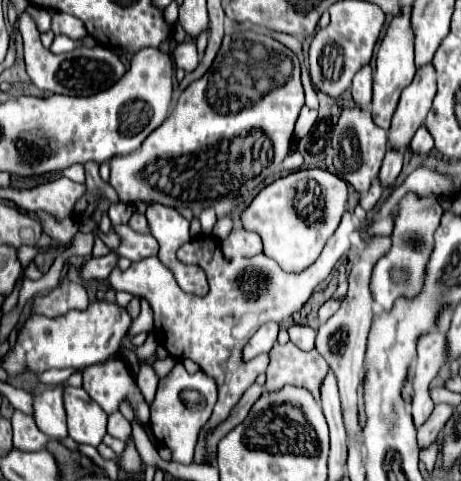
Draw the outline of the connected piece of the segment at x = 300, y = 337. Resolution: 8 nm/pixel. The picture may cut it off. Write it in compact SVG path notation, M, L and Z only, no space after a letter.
M293 325L291 329L289 329L289 337L291 337L291 341L299 347L299 349L313 349L313 341L315 341L315 337L313 337L313 329L309 329L309 327L303 327L303 325Z

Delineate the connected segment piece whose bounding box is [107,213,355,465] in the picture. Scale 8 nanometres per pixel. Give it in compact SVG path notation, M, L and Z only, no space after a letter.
M345 213L341 219L341 225L329 237L321 257L301 273L285 273L283 269L279 269L279 265L275 261L271 263L271 259L265 257L265 281L263 281L263 289L257 289L257 291L243 291L239 283L243 281L243 277L261 275L261 267L259 267L259 273L253 273L257 269L255 261L253 261L249 265L249 269L245 269L245 273L235 273L231 263L223 259L219 241L213 237L197 237L197 239L181 245L177 251L177 259L181 263L193 263L205 271L207 281L209 281L209 293L205 297L197 297L197 295L181 291L173 273L165 265L161 265L161 261L157 257L149 257L139 263L131 263L131 267L127 271L121 271L117 267L111 271L111 275L107 277L111 287L115 287L117 291L129 291L151 303L153 313L155 313L155 323L159 323L159 329L155 331L155 335L157 333L161 335L161 343L169 351L169 355L175 359L195 361L217 383L219 397L217 397L209 423L205 423L205 427L201 429L201 435L197 437L193 463L199 463L199 465L209 463L207 449L205 449L205 437L219 423L223 423L229 417L231 409L239 403L239 399L247 391L247 387L251 387L255 383L257 376L266 372L269 364L268 353L244 363L241 359L241 349L245 347L249 337L263 323L267 323L267 321L279 323L305 305L305 301L311 297L313 289L331 273L333 265L349 251L349 233L353 233L353 231L355 231L355 219L351 213Z

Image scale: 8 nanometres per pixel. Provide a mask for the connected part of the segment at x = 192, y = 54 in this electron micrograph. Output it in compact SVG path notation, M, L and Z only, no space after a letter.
M183 41L177 45L177 49L173 51L173 57L175 57L175 65L183 71L193 71L199 63L199 53L197 53L197 47L195 47L195 41Z

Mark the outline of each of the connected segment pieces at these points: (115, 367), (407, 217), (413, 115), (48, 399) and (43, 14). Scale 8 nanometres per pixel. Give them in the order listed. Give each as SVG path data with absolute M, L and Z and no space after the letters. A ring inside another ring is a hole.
M121 357L85 367L83 389L105 409L107 415L119 411L119 405L127 401L143 423L149 421L149 405L145 403L127 363Z
M407 193L405 199L399 201L397 213L395 213L395 229L391 235L391 239L393 239L391 251L379 259L379 263L373 269L373 279L371 279L373 297L383 309L391 309L397 297L401 297L401 295L413 297L421 289L423 275L425 275L425 263L433 249L433 233L439 227L441 213L443 213L443 209L435 197L417 197L413 193ZM393 269L407 271L409 279L405 279L403 283L395 283L391 279Z
M431 63L419 67L413 81L403 89L393 123L389 129L389 145L397 149L409 147L417 127L425 121L433 97L437 93L437 73Z
M61 385L53 389L45 389L43 393L33 397L33 417L35 417L39 431L47 433L47 437L57 439L57 441L67 437Z
M29 5L29 7L27 7L27 13L31 13L31 15L33 15L33 19L37 21L37 27L39 27L39 31L41 31L41 33L51 29L51 15L49 15L45 9L39 9L39 7Z

